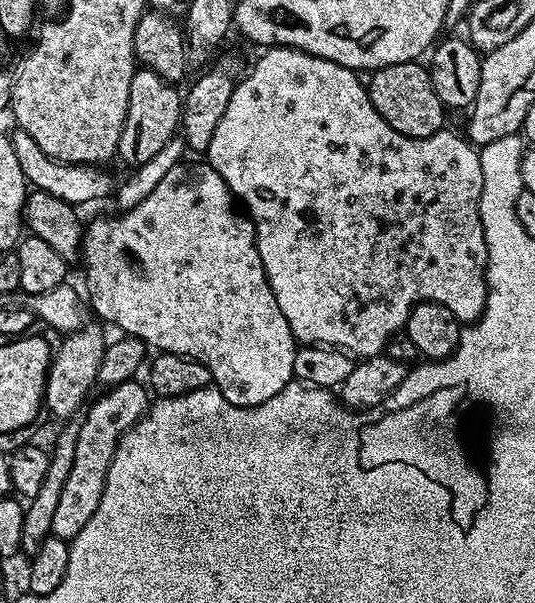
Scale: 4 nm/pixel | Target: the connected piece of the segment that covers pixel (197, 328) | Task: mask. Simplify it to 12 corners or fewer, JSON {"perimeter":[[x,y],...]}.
{"perimeter":[[204,161],[83,230],[87,302],[236,406],[299,343]]}

